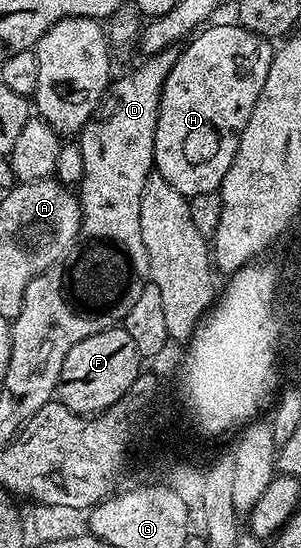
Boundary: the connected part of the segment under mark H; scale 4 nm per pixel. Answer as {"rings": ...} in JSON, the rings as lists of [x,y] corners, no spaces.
{"rings":[[[213,25],[200,29],[186,43],[188,46],[183,46],[179,50],[179,59],[173,64],[163,85],[157,116],[154,169],[188,200],[198,194],[216,193],[223,182],[225,172],[229,172],[229,164],[233,164],[241,132],[249,120],[249,115],[253,113],[253,104],[257,104],[257,96],[261,96],[265,76],[269,76],[269,64],[273,53],[272,43],[268,39],[249,32],[241,25]]]}

